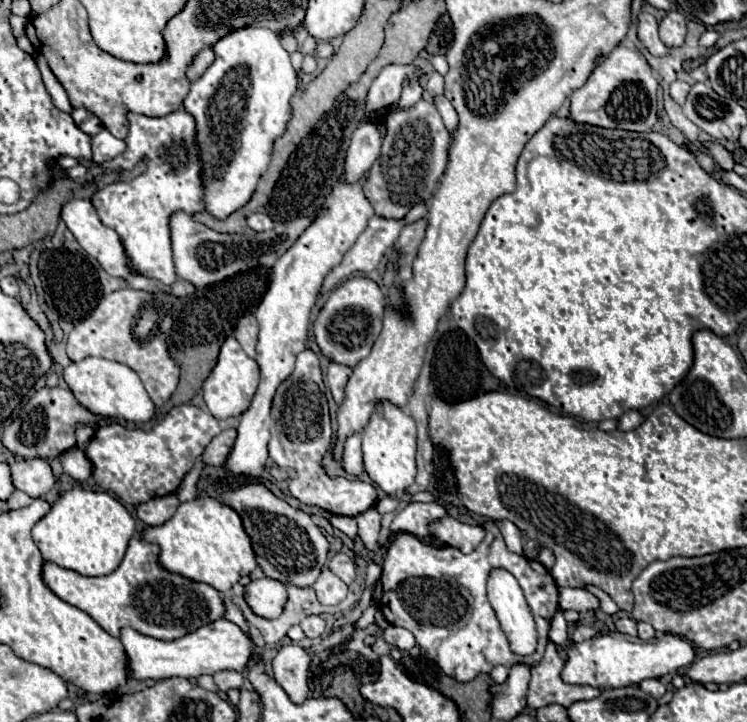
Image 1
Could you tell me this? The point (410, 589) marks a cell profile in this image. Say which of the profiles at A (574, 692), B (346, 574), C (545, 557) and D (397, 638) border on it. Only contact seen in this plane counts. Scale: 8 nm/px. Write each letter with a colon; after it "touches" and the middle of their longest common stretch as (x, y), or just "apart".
A: touches (542, 655)
B: apart
C: touches (541, 564)
D: touches (406, 630)

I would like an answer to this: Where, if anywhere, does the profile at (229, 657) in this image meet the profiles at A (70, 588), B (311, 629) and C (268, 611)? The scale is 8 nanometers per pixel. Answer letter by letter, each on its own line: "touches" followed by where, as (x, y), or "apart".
A: touches (161, 638)
B: apart
C: apart

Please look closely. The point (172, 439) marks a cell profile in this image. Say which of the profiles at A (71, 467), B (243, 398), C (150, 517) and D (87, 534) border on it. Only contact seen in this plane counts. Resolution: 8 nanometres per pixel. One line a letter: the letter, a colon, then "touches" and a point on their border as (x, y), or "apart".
A: touches (90, 462)
B: touches (221, 418)
C: touches (154, 497)
D: touches (114, 496)

